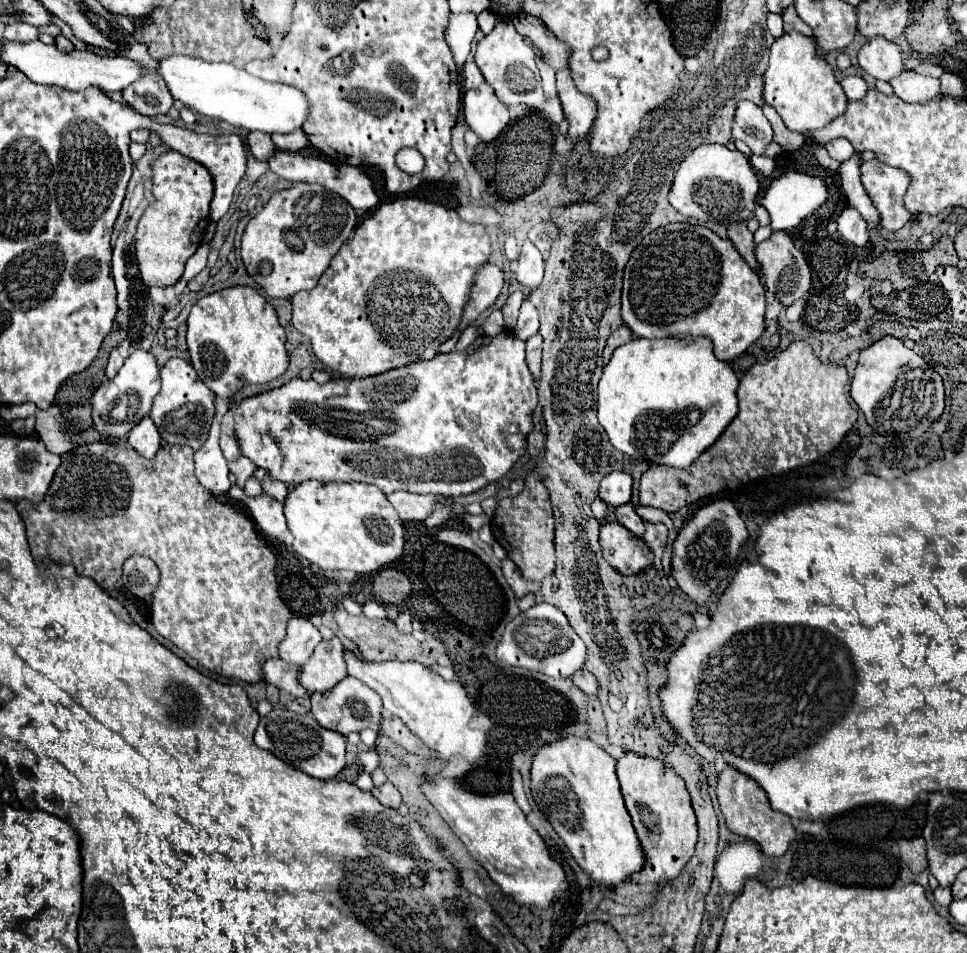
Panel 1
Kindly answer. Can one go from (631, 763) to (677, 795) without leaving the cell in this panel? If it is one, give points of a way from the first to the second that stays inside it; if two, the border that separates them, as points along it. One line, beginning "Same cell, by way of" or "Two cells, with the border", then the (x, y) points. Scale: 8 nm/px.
Same cell, by way of (654, 782)

